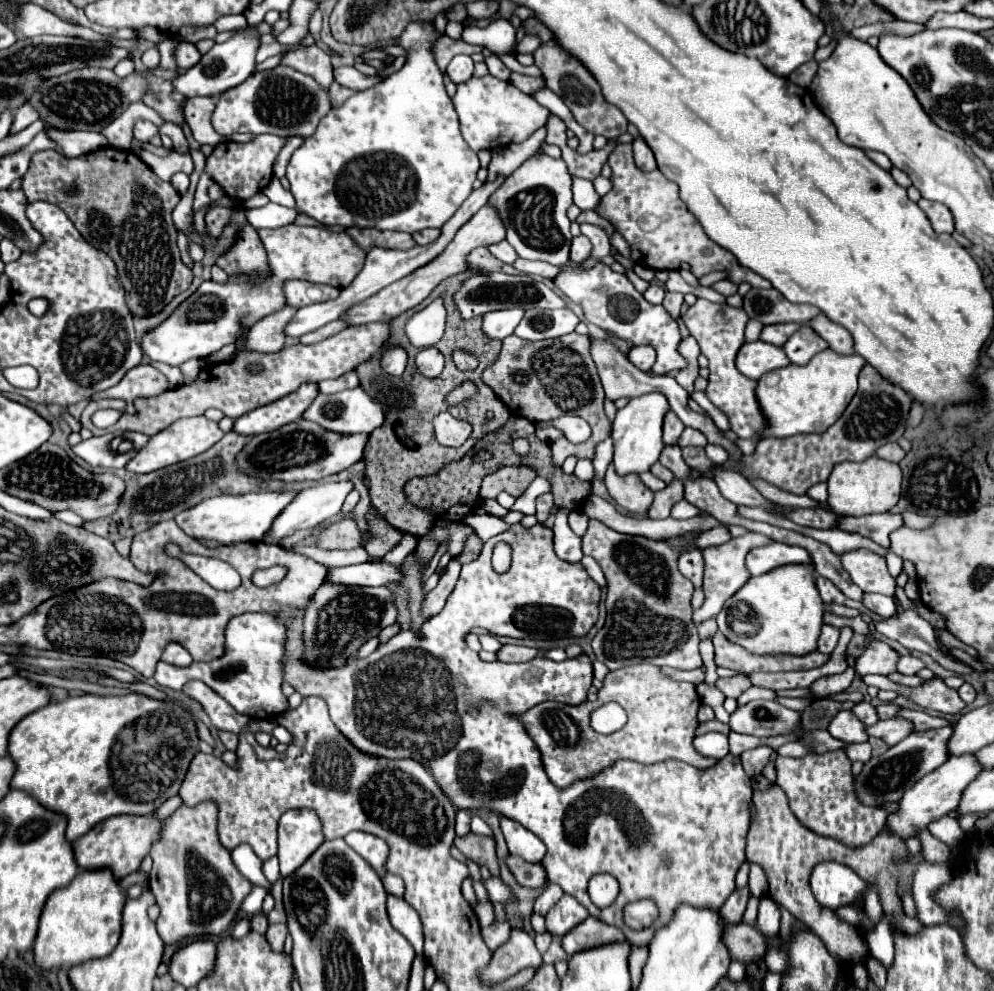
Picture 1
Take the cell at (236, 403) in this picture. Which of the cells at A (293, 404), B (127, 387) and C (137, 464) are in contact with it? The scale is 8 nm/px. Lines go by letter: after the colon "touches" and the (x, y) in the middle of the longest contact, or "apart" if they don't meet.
A: touches (276, 399)
B: touches (109, 398)
C: touches (175, 421)

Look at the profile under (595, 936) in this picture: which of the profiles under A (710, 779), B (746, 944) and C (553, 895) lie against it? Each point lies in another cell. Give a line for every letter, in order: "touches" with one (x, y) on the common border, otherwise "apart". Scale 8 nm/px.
A: touches (610, 924)
B: apart
C: apart

